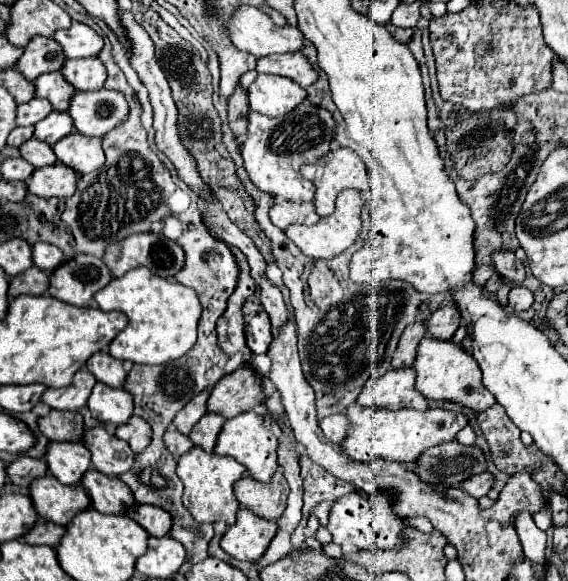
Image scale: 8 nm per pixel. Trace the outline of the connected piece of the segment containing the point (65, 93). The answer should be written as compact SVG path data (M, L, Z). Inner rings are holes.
M60 72L42 74L34 82L34 86L36 86L36 96L50 100L54 110L58 110L58 112L66 112L70 106L70 98L76 94L74 88L62 78Z

